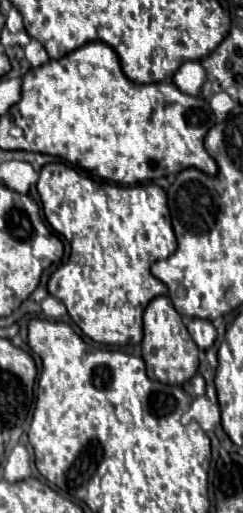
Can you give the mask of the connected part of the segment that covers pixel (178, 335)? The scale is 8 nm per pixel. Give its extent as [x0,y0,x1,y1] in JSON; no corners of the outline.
[143,296,199,384]

